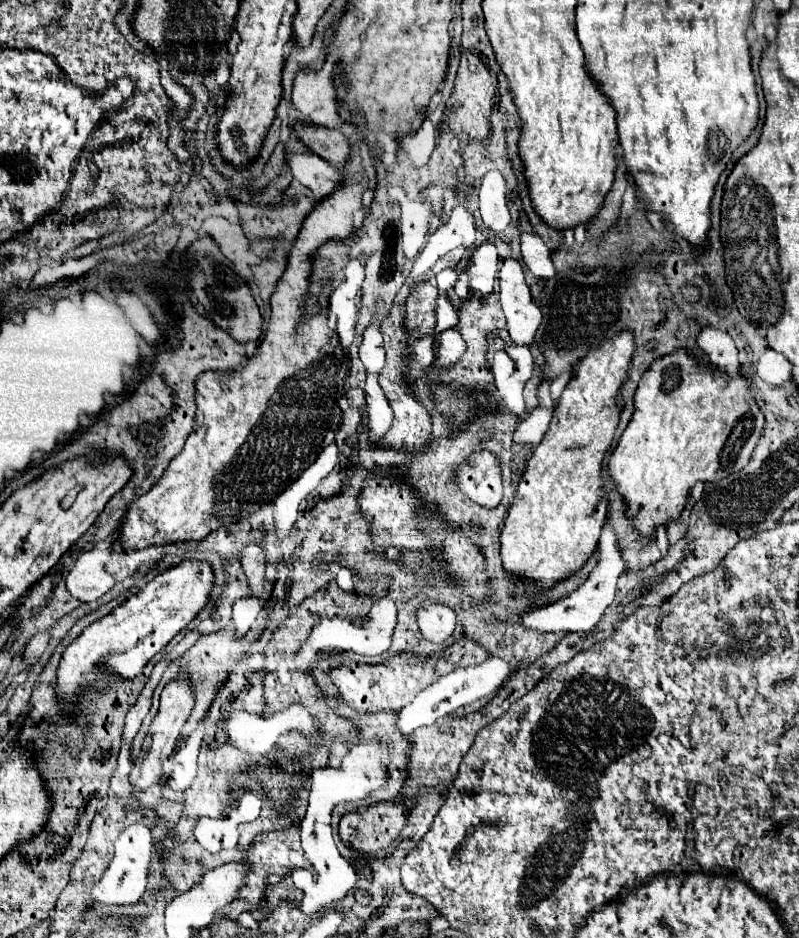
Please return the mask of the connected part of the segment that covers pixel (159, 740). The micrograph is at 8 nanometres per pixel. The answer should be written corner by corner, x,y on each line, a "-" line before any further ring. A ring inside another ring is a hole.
181,675
179,679
173,679
169,681
169,685
165,685
165,689
161,691
161,705
159,705
159,711
147,731
147,737
145,737
145,743
141,747
141,753
139,757
135,759
135,765
133,765
133,771
129,775
129,783
133,787
135,793
141,793
145,789
149,789
151,785
159,783
161,777
163,777
163,767
161,763
167,761
177,745
177,739
181,735
181,729
183,725
187,723
187,717
191,715
191,709
195,705
195,693
193,693
193,683
191,681
185,681
185,675

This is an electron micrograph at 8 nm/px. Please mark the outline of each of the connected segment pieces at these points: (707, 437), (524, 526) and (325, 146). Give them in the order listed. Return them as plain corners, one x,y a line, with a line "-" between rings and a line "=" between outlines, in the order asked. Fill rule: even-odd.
685,349
653,361
649,373
641,377
641,385
637,385
633,417
609,459
609,471
619,493
625,497
629,517
633,517
641,535
649,537
659,525
667,525
671,519
679,517
689,497
689,489
697,481
719,481
741,471
749,463
749,457
763,433
763,425
765,417
749,391
747,377
741,371
731,375
717,365
699,365
691,353
685,353
=
617,333
609,341
601,343
593,353
589,353
577,365
577,373
563,389
563,395
553,411
551,425
543,441
533,451
533,457
527,461
527,469
517,487
515,499
505,515
501,529
501,559
503,567
515,575
535,579
545,587
551,587
555,581
565,579
595,551
601,535
601,527
607,517
607,495
603,489
603,459
613,443
613,435
619,425
619,405
617,393
627,377
629,361
633,359
633,333
=
297,123
295,131
297,131
299,139
313,153
317,153
325,161
329,161
333,167
341,169
341,167
347,165
347,159
351,157
351,145
341,131
315,127
315,125
305,125
305,123

